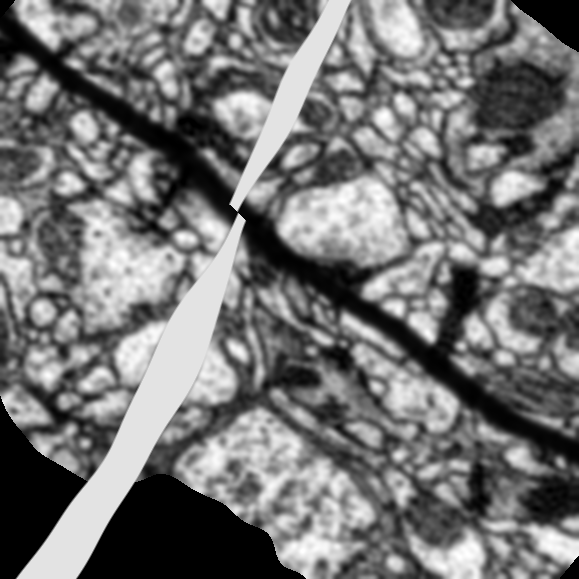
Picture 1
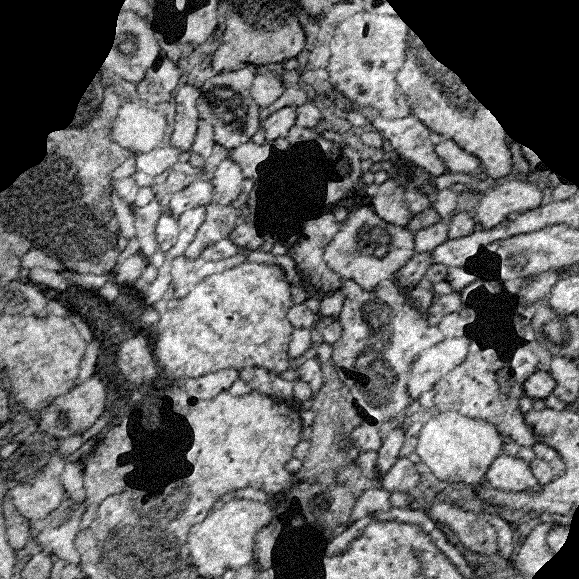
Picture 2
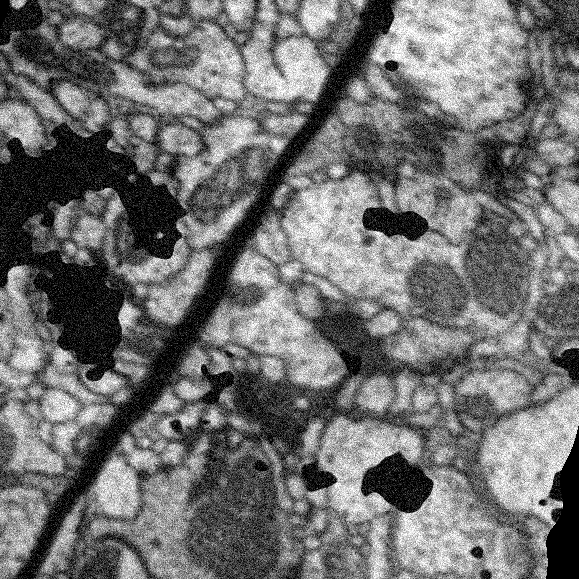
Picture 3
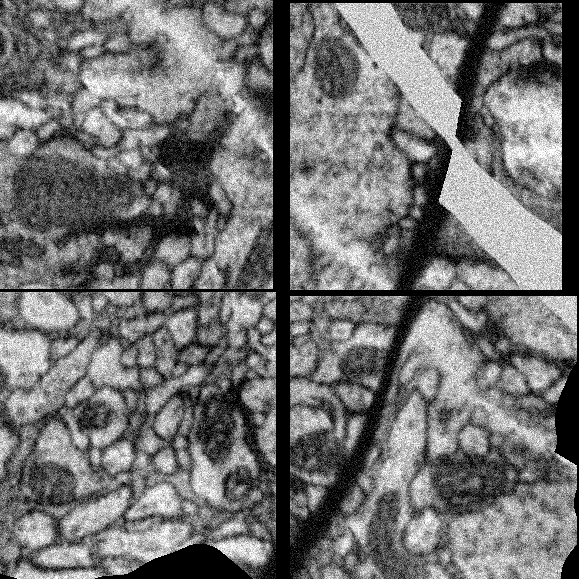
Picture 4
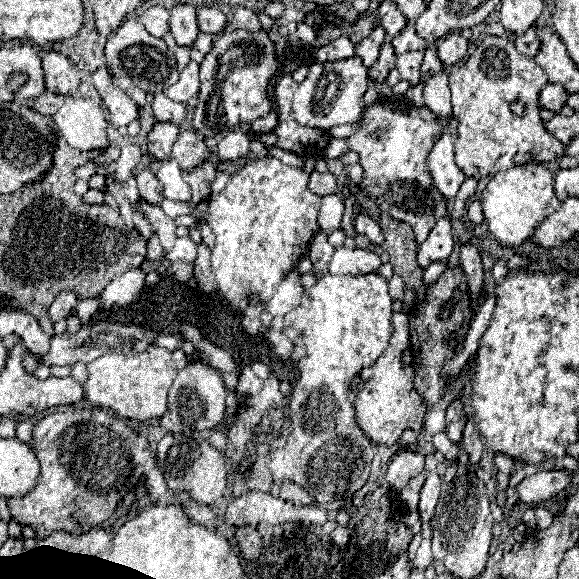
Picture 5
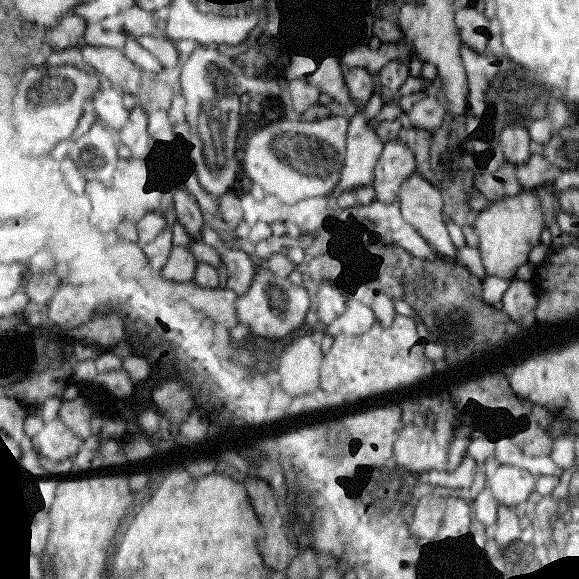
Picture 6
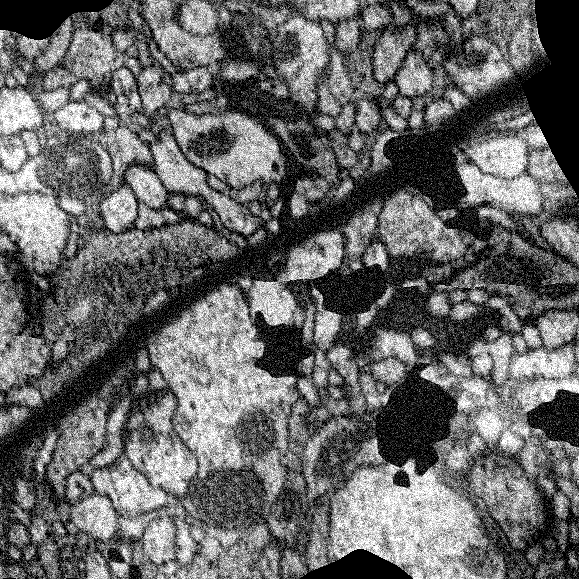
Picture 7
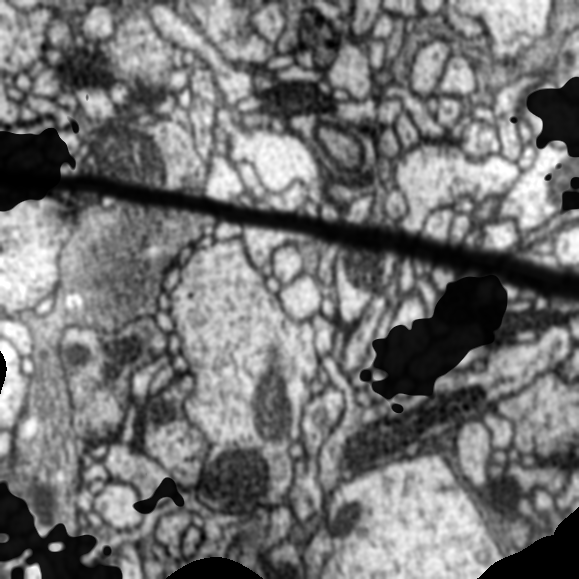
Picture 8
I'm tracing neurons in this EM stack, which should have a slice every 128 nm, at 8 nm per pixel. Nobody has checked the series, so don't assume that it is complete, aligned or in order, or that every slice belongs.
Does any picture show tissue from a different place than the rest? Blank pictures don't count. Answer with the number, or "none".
none

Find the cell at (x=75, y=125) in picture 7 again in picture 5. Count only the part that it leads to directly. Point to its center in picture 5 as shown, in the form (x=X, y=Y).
(x=408, y=66)

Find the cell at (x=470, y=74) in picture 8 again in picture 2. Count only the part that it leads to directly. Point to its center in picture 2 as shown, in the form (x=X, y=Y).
(x=267, y=87)

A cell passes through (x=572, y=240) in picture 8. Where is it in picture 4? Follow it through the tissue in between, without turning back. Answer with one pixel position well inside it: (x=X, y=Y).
(x=43, y=307)

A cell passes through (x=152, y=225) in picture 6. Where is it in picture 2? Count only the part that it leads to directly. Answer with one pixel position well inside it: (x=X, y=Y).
(x=174, y=181)

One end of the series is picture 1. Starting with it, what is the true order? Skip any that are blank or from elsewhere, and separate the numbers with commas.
1, 5, 2, 3, 4, 6, 7, 8

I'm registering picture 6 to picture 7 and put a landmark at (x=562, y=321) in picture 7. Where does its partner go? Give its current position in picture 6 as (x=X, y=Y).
(x=1, y=403)

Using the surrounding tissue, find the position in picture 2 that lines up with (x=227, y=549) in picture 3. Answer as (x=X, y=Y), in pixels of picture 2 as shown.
(x=28, y=185)

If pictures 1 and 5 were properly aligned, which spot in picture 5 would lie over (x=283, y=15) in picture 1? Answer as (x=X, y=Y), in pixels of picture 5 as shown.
(x=153, y=59)

